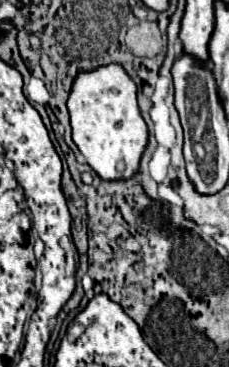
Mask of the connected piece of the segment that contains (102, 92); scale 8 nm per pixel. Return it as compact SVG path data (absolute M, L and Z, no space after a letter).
M109 63L95 67L93 71L79 71L73 79L73 87L67 99L67 109L71 113L71 127L73 127L73 141L79 147L85 161L91 169L103 179L127 179L131 177L137 167L141 153L147 145L147 125L137 107L137 85L127 75L127 71L119 63Z

